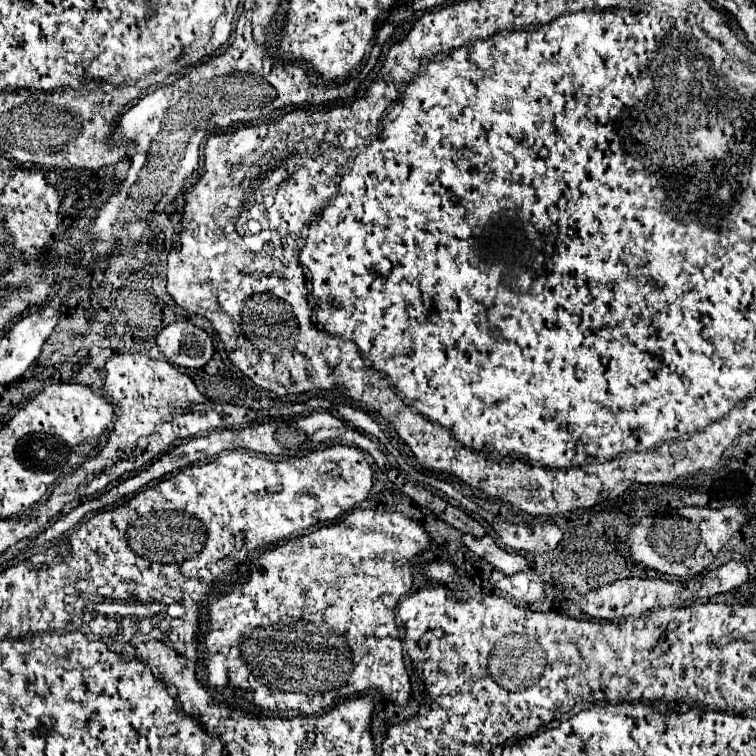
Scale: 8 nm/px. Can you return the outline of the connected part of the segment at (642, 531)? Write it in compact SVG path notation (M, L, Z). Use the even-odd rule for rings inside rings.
M734 505L722 507L721 510L711 510L707 507L683 506L667 512L665 516L651 516L643 518L631 532L629 532L629 544L631 544L631 556L633 560L675 576L687 580L693 574L703 572L721 546L731 540L735 532L741 530L741 526L747 522L749 516L745 516Z

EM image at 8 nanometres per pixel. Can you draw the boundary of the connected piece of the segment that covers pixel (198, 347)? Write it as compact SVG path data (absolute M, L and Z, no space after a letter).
M187 320L165 326L157 336L157 346L169 362L181 368L203 368L213 356L209 334Z

